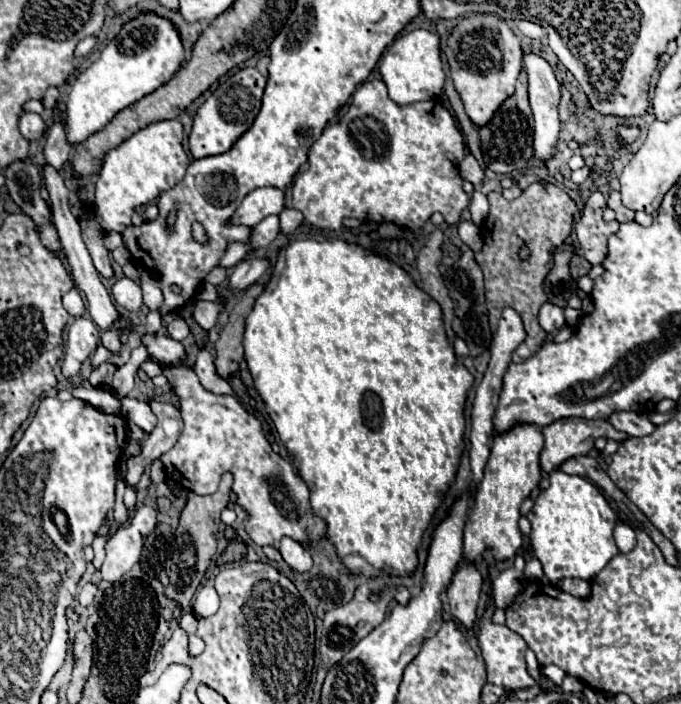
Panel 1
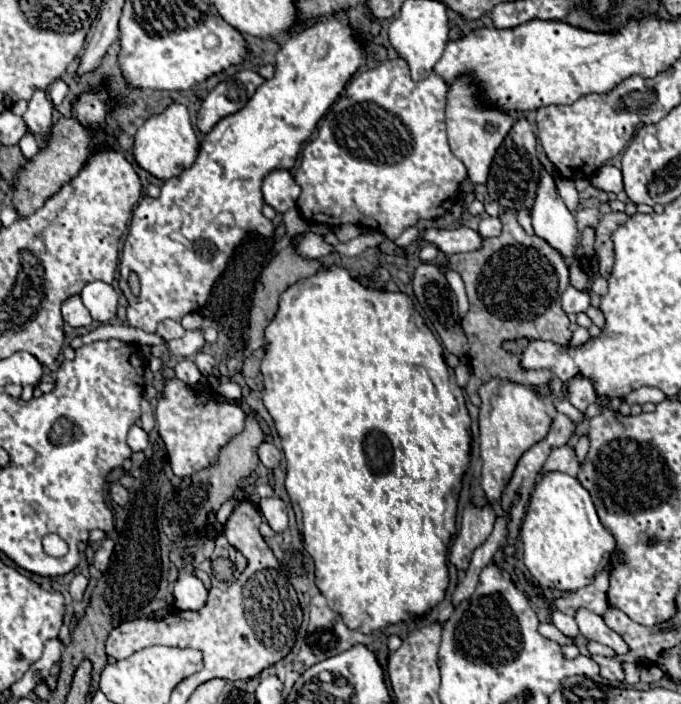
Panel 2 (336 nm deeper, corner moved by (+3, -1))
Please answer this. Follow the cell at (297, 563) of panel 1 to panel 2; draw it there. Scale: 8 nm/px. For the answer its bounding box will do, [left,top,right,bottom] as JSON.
[260,496,288,532]

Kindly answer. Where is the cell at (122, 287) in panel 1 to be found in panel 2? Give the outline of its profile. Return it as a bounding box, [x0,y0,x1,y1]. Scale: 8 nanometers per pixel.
[82,282,120,322]

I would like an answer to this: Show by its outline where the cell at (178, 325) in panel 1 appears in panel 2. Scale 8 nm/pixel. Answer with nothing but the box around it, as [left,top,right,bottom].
[156,320,184,342]

